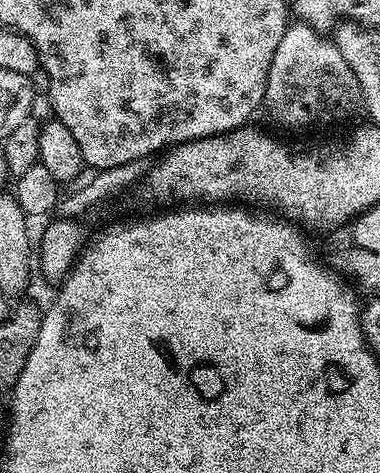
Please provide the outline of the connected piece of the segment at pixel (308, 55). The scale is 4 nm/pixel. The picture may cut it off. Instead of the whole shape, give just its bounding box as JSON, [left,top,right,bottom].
[263,21,362,130]

